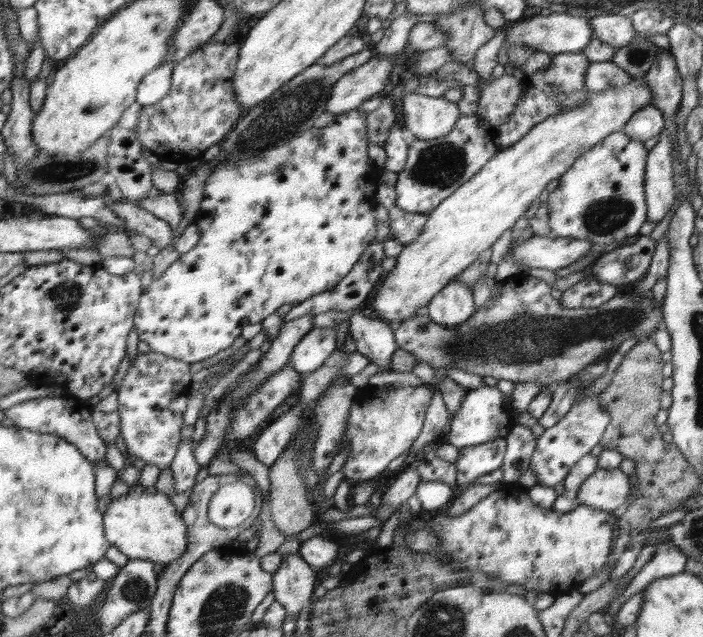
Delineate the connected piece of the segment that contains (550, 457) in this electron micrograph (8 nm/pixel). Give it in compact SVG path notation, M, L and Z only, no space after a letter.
M591 384L581 385L570 412L566 412L555 426L546 429L538 438L529 466L530 472L536 476L536 485L544 484L547 487L554 487L560 484L569 476L574 464L577 464L584 456L590 455L590 450L600 444L602 436L605 435L605 429L609 427L609 421L612 418L598 405L599 394L581 399L584 390L588 389Z

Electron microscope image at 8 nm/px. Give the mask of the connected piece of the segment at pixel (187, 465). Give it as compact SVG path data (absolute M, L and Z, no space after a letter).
M187 440L180 445L177 457L173 462L173 472L176 480L176 492L174 494L182 494L188 492L190 488L197 486L198 474L202 472L202 464L198 462L196 457L196 442Z

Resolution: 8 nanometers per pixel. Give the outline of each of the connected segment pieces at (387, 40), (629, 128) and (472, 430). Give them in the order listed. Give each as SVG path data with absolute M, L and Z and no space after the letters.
M405 11L396 18L390 28L385 30L383 38L375 44L373 54L396 54L409 42L409 33L418 22L418 15Z
M648 103L646 107L638 109L630 117L623 130L626 135L634 140L650 140L658 136L665 125L664 115L653 103Z
M485 384L483 388L469 390L468 396L462 402L462 408L454 414L451 419L450 434L448 434L448 444L456 446L458 449L482 444L495 440L496 438L505 439L511 425L511 410L503 407L503 393L497 387L490 387Z

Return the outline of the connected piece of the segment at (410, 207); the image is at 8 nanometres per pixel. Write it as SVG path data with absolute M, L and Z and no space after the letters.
M477 114L461 115L453 130L441 138L427 142L410 138L408 159L405 168L398 173L394 186L397 194L396 207L410 213L430 214L501 151L499 142L497 127Z

